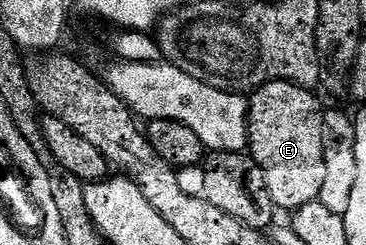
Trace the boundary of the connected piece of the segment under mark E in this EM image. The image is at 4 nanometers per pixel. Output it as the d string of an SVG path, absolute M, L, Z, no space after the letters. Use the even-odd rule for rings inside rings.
M268 82L263 84L255 91L252 91L251 97L248 99L249 104L249 141L247 150L251 157L259 164L259 168L263 168L263 180L267 180L267 192L271 192L271 200L274 207L278 211L286 210L292 212L303 208L303 204L311 204L320 199L323 192L323 180L327 177L327 160L323 160L323 116L325 110L319 99L313 95L312 89L304 86L297 86L293 82Z

